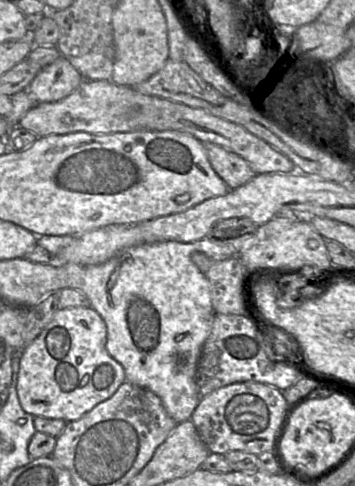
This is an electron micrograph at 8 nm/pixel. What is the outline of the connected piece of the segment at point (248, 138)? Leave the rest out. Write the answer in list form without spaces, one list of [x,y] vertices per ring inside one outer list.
[[[84,80],[68,97],[58,102],[35,104],[19,121],[18,127],[32,132],[37,138],[75,132],[110,134],[135,130],[174,130],[191,134],[204,144],[216,144],[236,153],[256,174],[301,173],[288,157],[238,124],[204,109],[143,95],[131,87],[118,86],[111,81]]]

